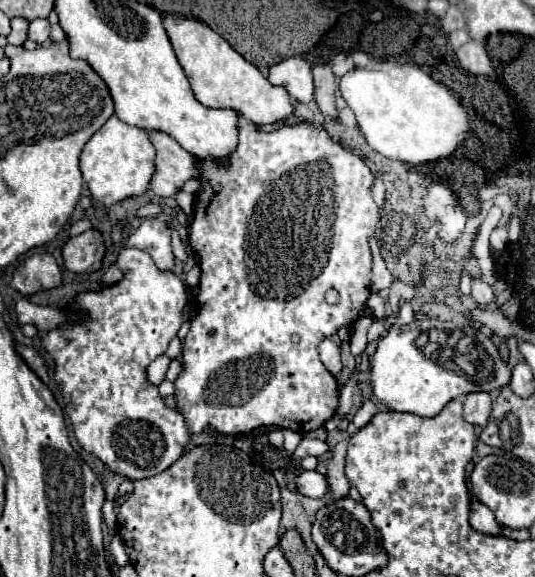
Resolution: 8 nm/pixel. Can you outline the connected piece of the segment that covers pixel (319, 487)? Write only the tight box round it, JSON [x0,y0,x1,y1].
[295,471,327,499]

